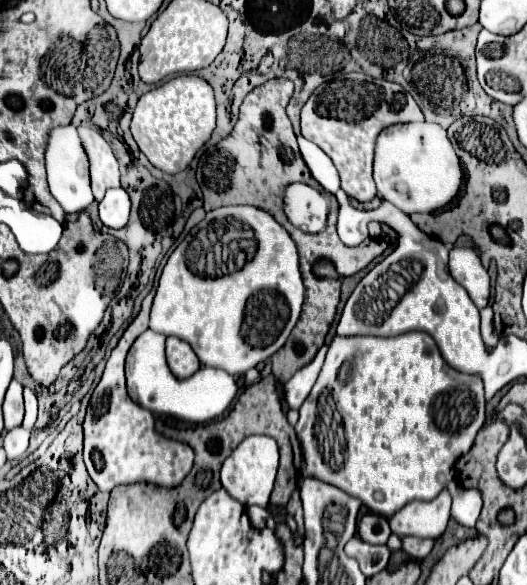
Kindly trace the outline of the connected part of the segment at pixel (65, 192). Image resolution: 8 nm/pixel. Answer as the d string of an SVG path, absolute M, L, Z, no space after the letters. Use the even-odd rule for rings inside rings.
M68 124L68 126L56 126L50 130L48 136L48 144L46 144L46 174L48 174L48 186L52 196L58 200L58 204L64 208L66 214L74 214L74 212L82 212L86 210L92 202L92 190L90 190L90 164L88 164L88 156L82 148L78 130Z

